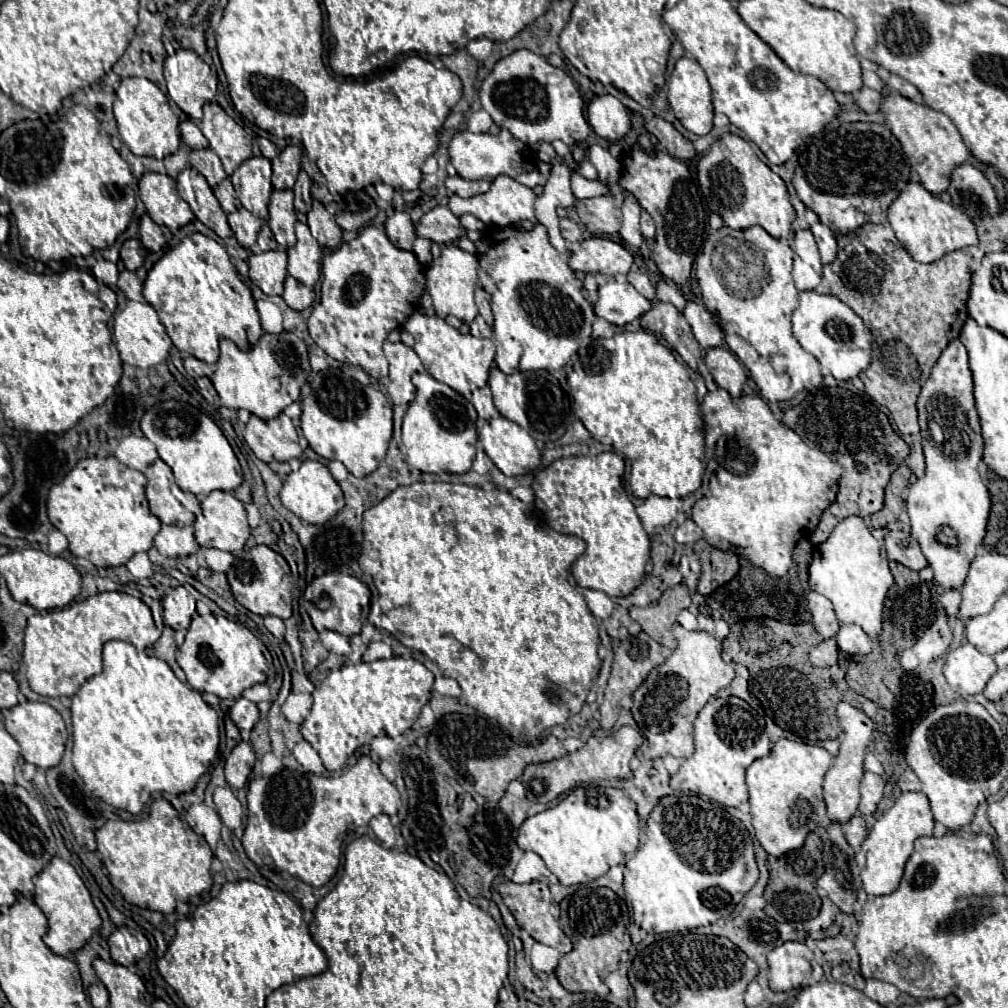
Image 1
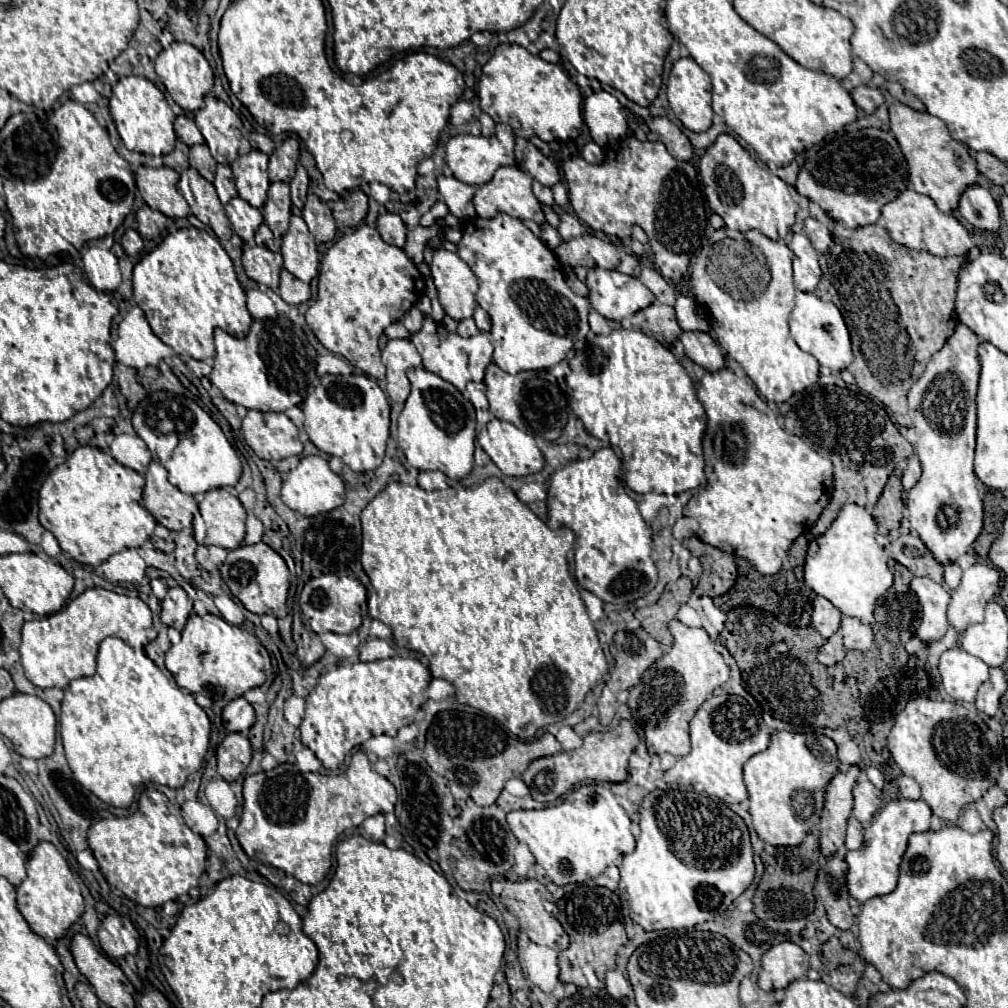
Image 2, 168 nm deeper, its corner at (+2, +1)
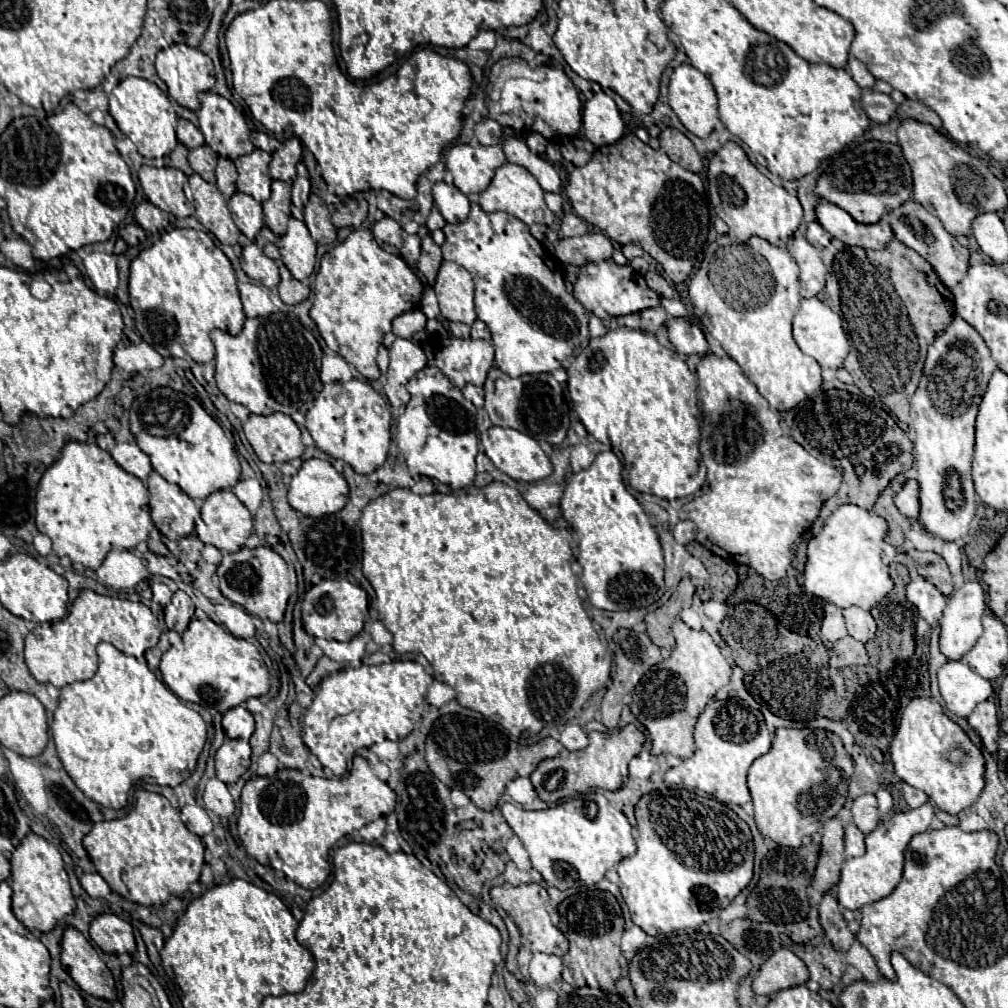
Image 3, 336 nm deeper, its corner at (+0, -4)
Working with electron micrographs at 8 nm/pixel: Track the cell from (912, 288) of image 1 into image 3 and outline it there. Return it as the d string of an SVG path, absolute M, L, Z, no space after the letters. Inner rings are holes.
M832 238L830 246L822 250L822 262L826 266L826 288L818 294L818 298L828 304L836 314L840 314L842 326L850 342L860 352L860 368L868 384L876 392L870 396L886 404L900 422L908 424L910 398L922 376L926 346L952 320L954 302L950 290L942 286L934 268L920 254L916 254L898 240L892 240L884 250L864 250L858 246L846 246L840 240Z

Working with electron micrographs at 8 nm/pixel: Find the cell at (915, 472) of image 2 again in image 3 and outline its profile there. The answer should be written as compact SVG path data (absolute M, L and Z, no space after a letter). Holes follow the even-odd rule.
M908 480L904 484L904 488L896 494L894 502L898 506L898 510L906 516L906 518L912 518L912 520L918 520L918 514L920 514L920 502L918 502L918 482L916 480Z

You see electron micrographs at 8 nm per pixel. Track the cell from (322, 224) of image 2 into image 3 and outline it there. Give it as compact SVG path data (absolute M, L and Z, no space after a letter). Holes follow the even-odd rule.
M310 194L308 204L304 206L304 222L318 244L334 244L336 228L330 222L330 212L326 202L318 194Z

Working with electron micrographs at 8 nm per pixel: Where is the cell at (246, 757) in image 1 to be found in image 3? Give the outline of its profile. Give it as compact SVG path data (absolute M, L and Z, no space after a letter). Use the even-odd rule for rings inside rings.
M236 738L236 740L226 740L216 756L216 776L224 784L236 782L250 766L250 744L248 740Z

